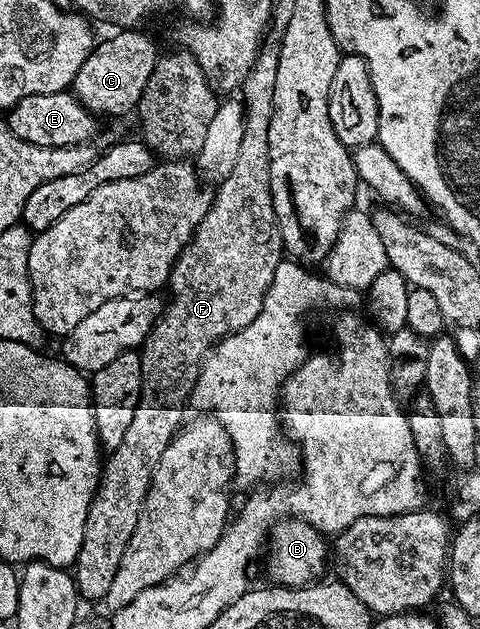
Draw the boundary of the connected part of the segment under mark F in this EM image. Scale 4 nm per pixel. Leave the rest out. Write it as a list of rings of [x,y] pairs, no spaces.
[[[262,44],[261,52],[257,54],[255,63],[239,90],[246,111],[243,144],[239,146],[235,167],[231,167],[231,175],[227,175],[224,181],[220,182],[218,189],[221,190],[212,198],[207,215],[193,233],[193,240],[177,256],[177,262],[169,270],[167,290],[169,289],[170,295],[173,296],[173,302],[164,306],[161,316],[157,318],[149,333],[149,338],[139,349],[143,371],[139,407],[135,407],[135,415],[131,418],[125,438],[119,442],[119,447],[115,447],[104,458],[101,481],[87,511],[83,543],[79,547],[75,562],[77,591],[84,600],[86,597],[89,601],[101,603],[104,602],[107,591],[111,591],[111,582],[115,580],[115,571],[119,571],[123,551],[127,551],[127,543],[131,543],[131,534],[139,523],[139,515],[143,511],[143,503],[147,499],[155,467],[159,467],[159,458],[163,451],[167,451],[167,447],[186,420],[185,405],[187,409],[197,376],[201,374],[202,361],[221,338],[239,332],[243,327],[247,327],[247,323],[253,322],[255,315],[259,315],[263,299],[267,295],[267,287],[271,287],[271,279],[275,279],[275,267],[279,267],[283,259],[280,227],[272,203],[271,156],[267,141],[280,51],[276,44],[269,44]]]

